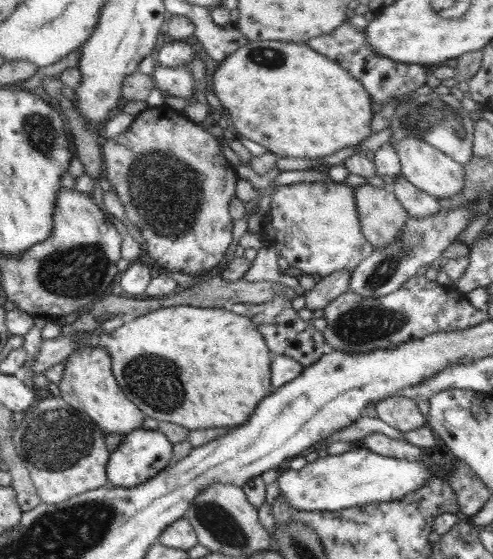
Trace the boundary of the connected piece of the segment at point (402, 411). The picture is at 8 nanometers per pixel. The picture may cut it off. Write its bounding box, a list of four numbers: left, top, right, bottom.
[375,395,427,432]

